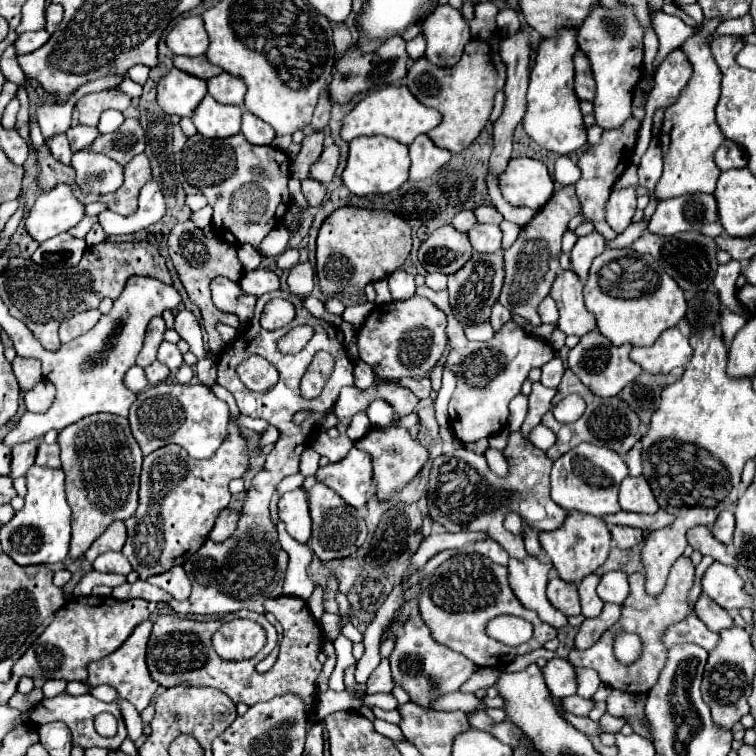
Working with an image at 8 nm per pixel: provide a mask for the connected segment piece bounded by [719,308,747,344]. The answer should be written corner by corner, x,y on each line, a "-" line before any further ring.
721,308
721,332
723,332
723,340
725,344
731,344
733,336
745,326
747,318
743,314
735,314
735,312
729,312
727,308

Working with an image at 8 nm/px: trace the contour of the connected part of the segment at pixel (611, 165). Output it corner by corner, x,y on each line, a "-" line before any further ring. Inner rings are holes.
631,118
627,120
621,128
617,130
607,130
603,134
603,140
599,146
591,146
577,162
577,166
581,168
581,178
579,182
575,184
577,188
577,196
579,196
579,202
581,202
581,212
587,220
593,222
595,230
599,234
603,234
605,240
615,240
617,234
609,228
607,220
605,220
605,204
609,200
609,194
611,194
611,188
615,184
615,180
625,172
625,168
631,164
631,156
633,156
633,150
635,150
635,142
637,142
637,132
639,132
639,126
641,122
637,118

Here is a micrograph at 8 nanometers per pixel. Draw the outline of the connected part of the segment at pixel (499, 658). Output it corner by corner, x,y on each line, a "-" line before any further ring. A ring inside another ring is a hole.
471,552
457,554
435,570
435,574
429,578
427,586
419,596
419,610
435,642
461,652
463,656
473,660
479,668
505,668
513,658
539,650
547,640
557,636
557,630
541,622
535,612
521,606
521,602
509,588
507,568
493,564
485,556
471,554
-
499,614
513,614
531,622
533,638
521,646
507,646
489,638
485,634
485,624

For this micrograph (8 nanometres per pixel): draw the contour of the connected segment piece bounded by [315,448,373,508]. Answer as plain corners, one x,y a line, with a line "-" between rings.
351,448
343,460
321,466
315,476
347,504
361,508
367,502
367,494
371,494
371,474
371,458
365,452

